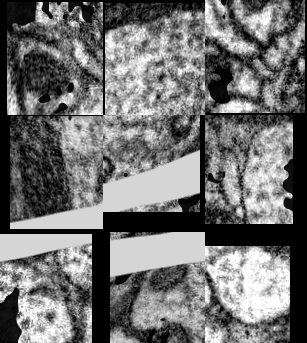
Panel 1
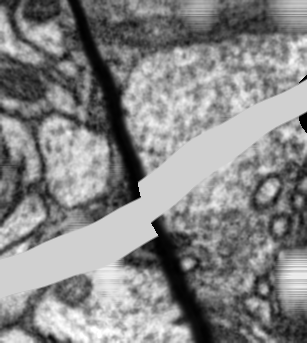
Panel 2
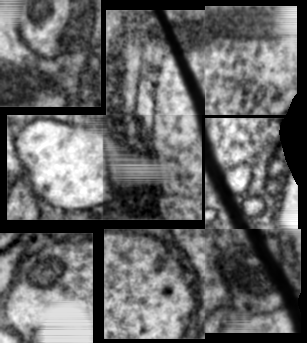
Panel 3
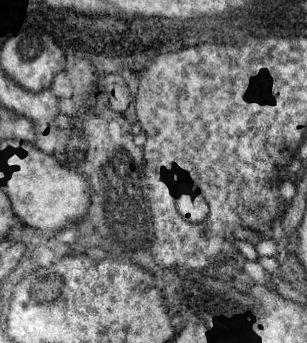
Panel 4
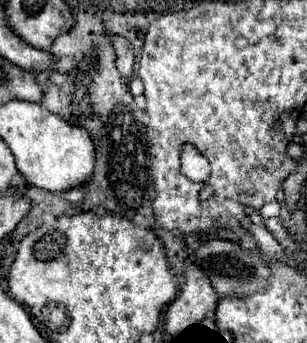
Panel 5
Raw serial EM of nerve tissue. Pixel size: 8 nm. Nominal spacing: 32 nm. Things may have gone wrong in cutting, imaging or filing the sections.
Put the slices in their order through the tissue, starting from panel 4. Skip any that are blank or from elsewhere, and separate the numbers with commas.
4, 5, 1, 2, 3

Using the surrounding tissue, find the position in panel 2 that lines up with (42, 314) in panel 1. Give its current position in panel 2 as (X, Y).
(171, 322)

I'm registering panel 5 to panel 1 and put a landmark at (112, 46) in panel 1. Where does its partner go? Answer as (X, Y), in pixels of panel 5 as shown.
(196, 25)

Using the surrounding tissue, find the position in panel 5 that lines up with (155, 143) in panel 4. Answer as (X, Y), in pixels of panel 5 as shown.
(158, 102)

